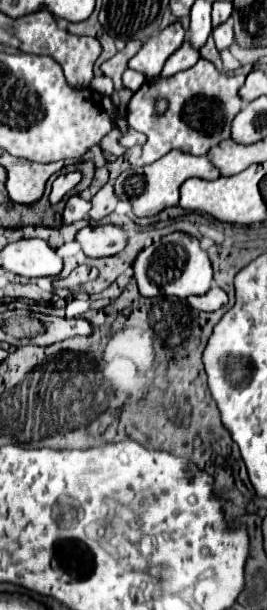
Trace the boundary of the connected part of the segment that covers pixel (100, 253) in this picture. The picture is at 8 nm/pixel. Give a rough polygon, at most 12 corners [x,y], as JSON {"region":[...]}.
{"region":[[116,225],[80,229],[76,241],[86,257],[110,257],[124,249]]}

